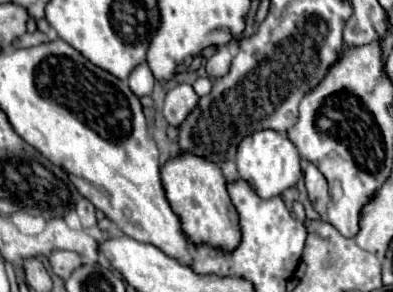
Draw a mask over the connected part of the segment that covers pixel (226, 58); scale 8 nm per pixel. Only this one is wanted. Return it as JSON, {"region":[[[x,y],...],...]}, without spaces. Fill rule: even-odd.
{"region":[[[221,46],[207,62],[205,62],[205,70],[211,78],[221,78],[229,72],[231,68],[231,62],[233,62],[233,54],[227,46]]]}

